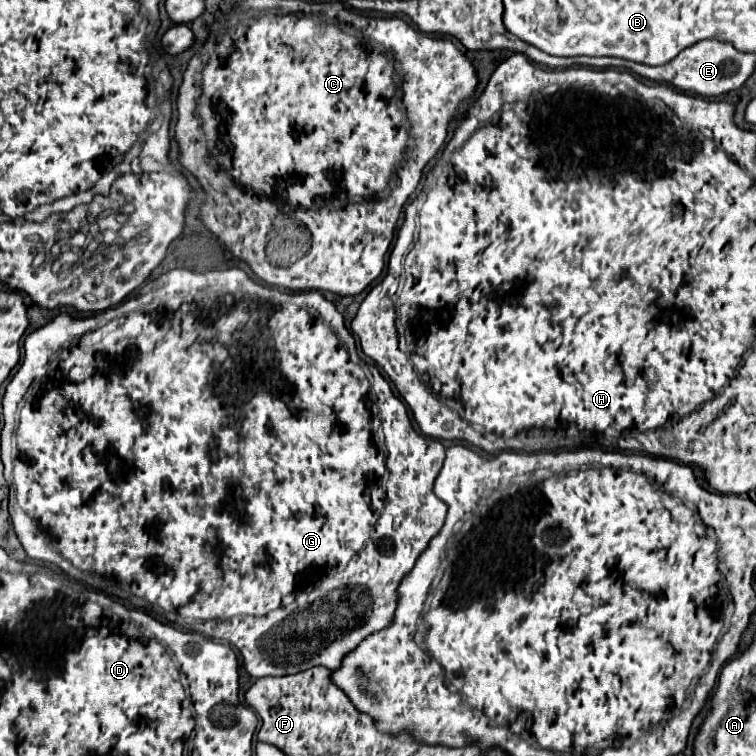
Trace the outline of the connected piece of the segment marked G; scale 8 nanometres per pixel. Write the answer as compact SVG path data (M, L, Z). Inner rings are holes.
M184 268L170 270L170 272L162 274L158 280L146 282L138 290L134 300L126 300L120 306L114 306L114 308L110 308L106 312L100 312L100 314L94 314L94 316L82 318L82 320L80 318L70 318L68 314L60 314L52 322L48 322L46 326L34 330L24 340L24 362L20 364L18 372L8 382L6 394L4 394L4 400L2 400L2 414L4 414L2 462L4 462L4 478L9 486L8 510L10 518L12 518L12 524L14 524L14 530L18 534L18 540L24 546L28 558L42 560L42 562L52 562L58 568L62 568L66 574L76 578L76 580L82 580L82 576L90 576L90 586L100 590L100 592L104 592L104 594L108 592L110 596L128 598L128 600L134 600L134 596L140 598L140 600L146 600L148 604L158 606L162 610L158 614L162 618L166 618L170 624L178 626L178 628L188 628L188 630L194 630L194 632L202 632L204 636L214 638L214 640L228 640L234 648L240 650L240 654L244 658L244 668L254 678L296 674L296 672L308 670L312 666L326 666L326 668L332 668L332 670L340 668L342 658L348 652L352 652L366 636L390 626L390 620L394 618L396 604L398 604L398 594L396 594L398 584L414 568L418 556L428 548L430 540L442 530L444 520L446 520L446 512L448 512L446 504L438 496L434 496L434 480L436 480L438 472L442 470L446 448L442 446L440 440L422 436L422 434L418 434L414 430L414 426L410 422L410 416L408 416L406 404L392 394L387 380L375 365L363 364L362 368L366 371L364 372L358 364L354 364L350 360L350 356L356 356L354 347L356 347L355 338L353 334L350 334L350 330L344 326L343 316L340 316L336 306L326 300L324 296L320 296L318 292L296 292L296 294L280 292L278 288L272 288L272 286L266 286L266 284L260 284L260 282L252 280L240 268L230 268L230 270L222 270L222 272L214 270L214 272L204 272L204 274L190 272L190 270L184 270ZM242 360L256 360L254 362L254 370L250 366L250 368L246 368L246 372L242 372L242 374L238 374L234 378L234 368L236 368L236 372L238 372L238 368L244 368ZM384 470L388 470L390 476L388 476L386 490L384 490L384 510L382 510L382 476L384 476Z

